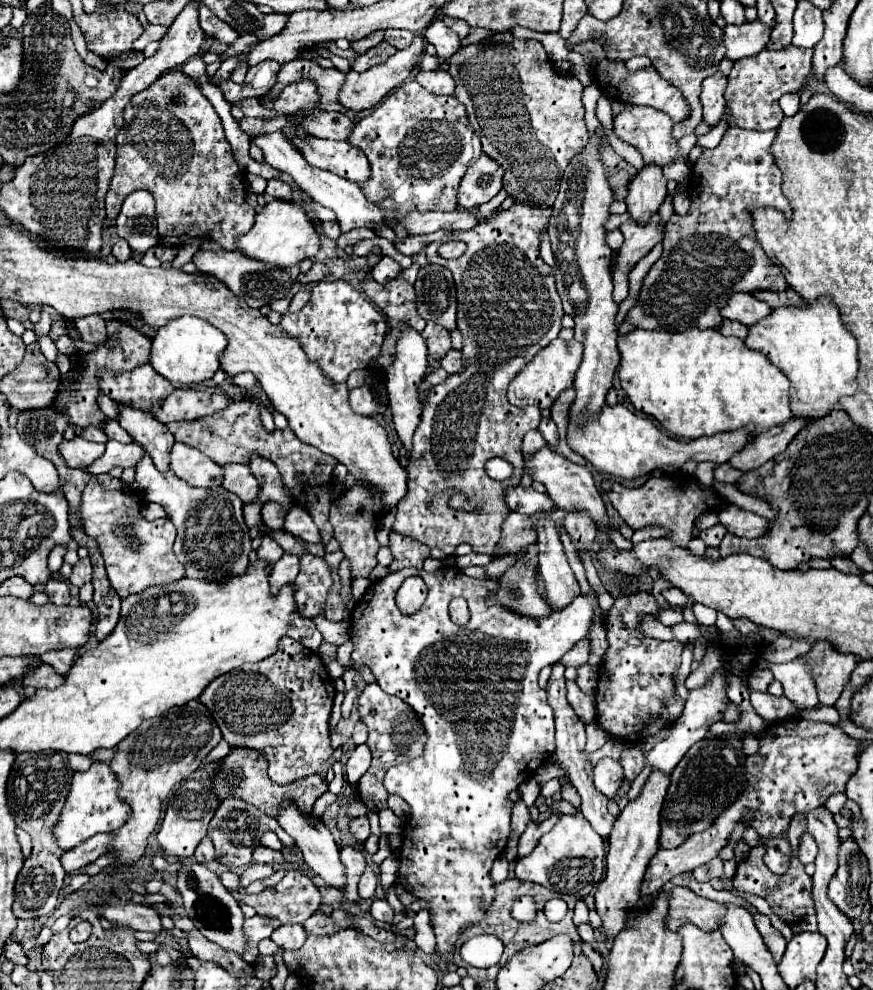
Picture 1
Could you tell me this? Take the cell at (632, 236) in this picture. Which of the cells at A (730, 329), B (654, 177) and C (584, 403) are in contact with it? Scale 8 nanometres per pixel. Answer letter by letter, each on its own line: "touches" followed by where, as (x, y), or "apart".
A: apart
B: touches (642, 222)
C: touches (613, 289)

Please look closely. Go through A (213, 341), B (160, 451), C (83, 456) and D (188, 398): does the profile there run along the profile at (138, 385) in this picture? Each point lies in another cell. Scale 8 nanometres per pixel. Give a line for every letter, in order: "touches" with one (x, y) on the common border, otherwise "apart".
A: touches (161, 375)
B: touches (133, 407)
C: apart
D: touches (163, 399)

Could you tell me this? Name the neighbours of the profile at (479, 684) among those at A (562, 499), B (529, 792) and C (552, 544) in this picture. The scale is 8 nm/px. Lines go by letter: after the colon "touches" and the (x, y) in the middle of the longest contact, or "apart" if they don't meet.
A: apart
B: touches (524, 781)
C: touches (565, 605)

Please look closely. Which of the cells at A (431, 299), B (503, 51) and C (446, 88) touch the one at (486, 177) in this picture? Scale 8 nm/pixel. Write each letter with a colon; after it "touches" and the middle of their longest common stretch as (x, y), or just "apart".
A: apart
B: touches (498, 165)
C: apart

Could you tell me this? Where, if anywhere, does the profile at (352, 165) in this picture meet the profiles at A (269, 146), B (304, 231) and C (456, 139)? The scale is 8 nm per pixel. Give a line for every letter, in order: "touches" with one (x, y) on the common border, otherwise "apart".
A: touches (316, 166)
B: apart
C: touches (366, 159)

